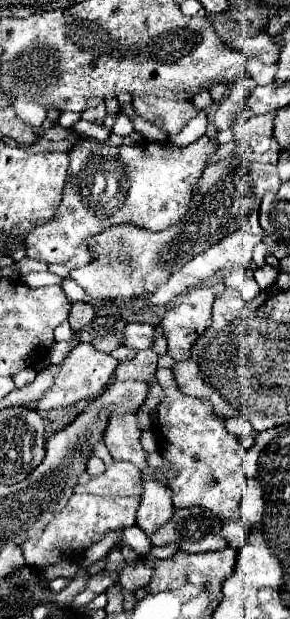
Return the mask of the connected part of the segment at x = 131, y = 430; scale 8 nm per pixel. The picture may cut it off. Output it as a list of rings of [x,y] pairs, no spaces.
[[[110,413],[104,427],[104,445],[110,455],[120,461],[130,461],[138,469],[148,467],[146,451],[140,447],[140,425],[136,413]]]

